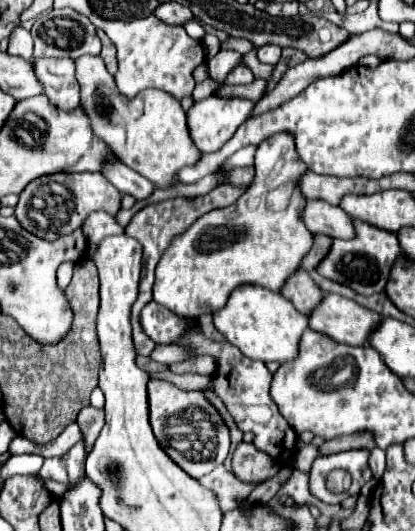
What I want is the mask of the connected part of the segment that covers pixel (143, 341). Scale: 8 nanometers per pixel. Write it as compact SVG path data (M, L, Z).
M219 184L215 190L211 190L209 194L197 196L197 198L173 198L173 200L163 200L157 204L151 204L147 208L143 208L141 212L137 212L133 216L133 220L129 222L129 226L125 228L125 234L139 240L143 244L143 270L141 270L141 282L139 282L139 296L131 308L131 326L133 326L133 342L135 342L135 352L141 356L149 356L155 348L155 342L151 342L151 338L147 338L143 334L143 330L139 328L139 314L143 310L145 304L151 302L151 288L153 288L153 280L155 280L155 266L159 264L161 254L165 252L165 248L169 246L169 242L183 234L199 216L215 210L215 208L225 208L231 202L235 202L247 188L237 188L233 184Z

